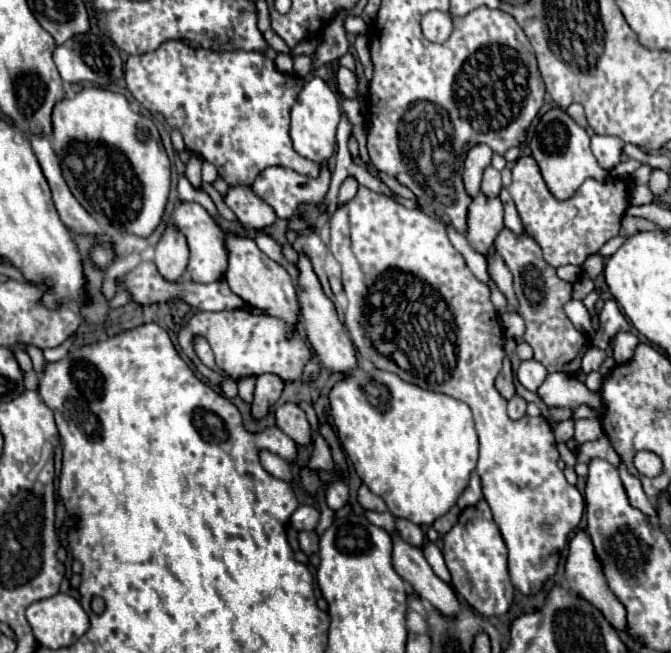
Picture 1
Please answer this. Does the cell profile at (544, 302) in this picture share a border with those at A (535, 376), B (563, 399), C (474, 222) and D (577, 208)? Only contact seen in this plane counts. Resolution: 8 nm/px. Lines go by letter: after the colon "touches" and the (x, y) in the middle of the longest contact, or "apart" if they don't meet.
A: touches (541, 364)
B: touches (562, 372)
C: touches (496, 239)
D: touches (541, 250)

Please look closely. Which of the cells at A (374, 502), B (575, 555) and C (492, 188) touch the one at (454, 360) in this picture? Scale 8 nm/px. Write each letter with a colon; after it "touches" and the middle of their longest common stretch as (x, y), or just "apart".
A: apart
B: touches (571, 536)
C: apart

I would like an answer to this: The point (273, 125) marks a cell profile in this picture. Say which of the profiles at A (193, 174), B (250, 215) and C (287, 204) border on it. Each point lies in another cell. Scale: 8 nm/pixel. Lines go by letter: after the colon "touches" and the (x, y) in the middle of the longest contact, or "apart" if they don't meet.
A: touches (199, 155)
B: touches (240, 184)
C: touches (288, 168)

